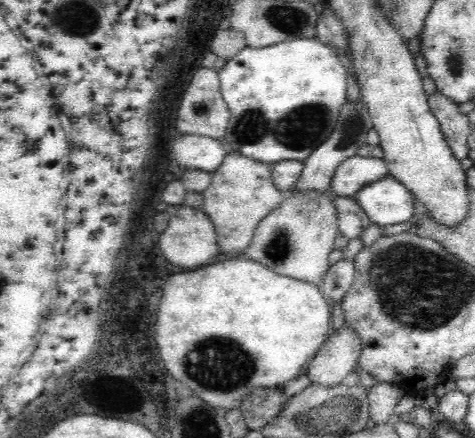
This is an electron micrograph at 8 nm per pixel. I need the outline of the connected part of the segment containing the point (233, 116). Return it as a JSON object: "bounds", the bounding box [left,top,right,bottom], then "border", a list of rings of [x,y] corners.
{"bounds":[218,38,348,162],"border":[[[293,38],[265,48],[243,47],[218,72],[221,96],[229,107],[225,142],[233,152],[259,162],[304,161],[334,131],[339,111],[348,101],[347,71],[335,50],[313,38]]]}

